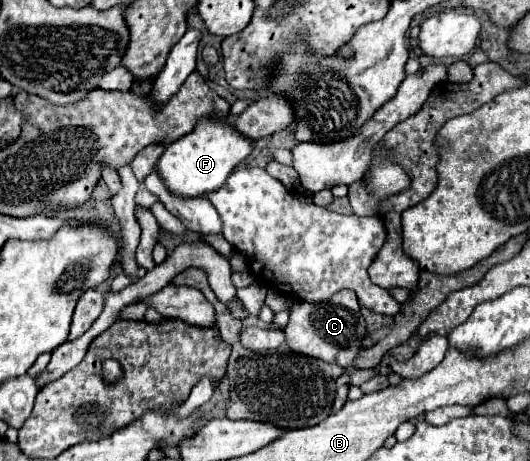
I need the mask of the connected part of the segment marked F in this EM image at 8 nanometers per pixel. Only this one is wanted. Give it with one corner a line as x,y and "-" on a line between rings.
200,120
196,130
172,142
160,156
156,170
174,196
194,198
220,190
230,172
252,152
252,142
230,128
228,120

